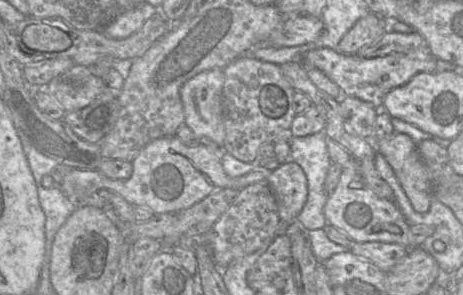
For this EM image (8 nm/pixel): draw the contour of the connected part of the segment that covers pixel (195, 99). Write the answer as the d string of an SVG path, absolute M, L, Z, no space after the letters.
M222 69L204 71L188 80L180 89L185 121L195 134L206 137L220 149L225 141L222 115Z

